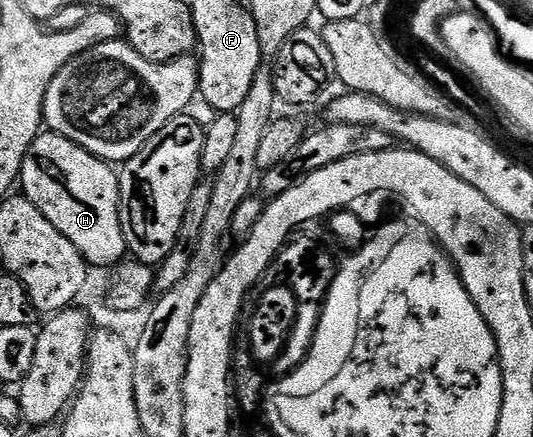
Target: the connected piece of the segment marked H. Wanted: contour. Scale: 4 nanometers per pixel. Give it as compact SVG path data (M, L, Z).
M42 132L37 135L31 148L25 153L25 159L21 165L21 177L19 186L22 186L24 197L43 212L71 244L75 244L77 251L85 257L90 267L106 266L112 268L126 257L127 247L123 228L121 227L121 200L123 197L123 182L117 179L117 174L112 165L104 162L102 158L96 158L91 152L87 152L79 144L67 140L62 134Z

